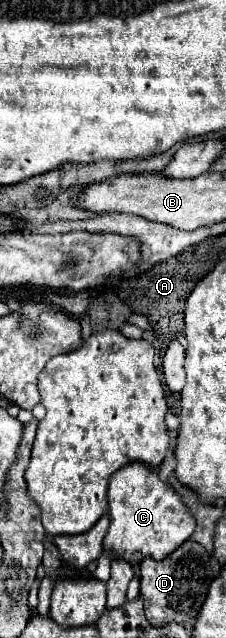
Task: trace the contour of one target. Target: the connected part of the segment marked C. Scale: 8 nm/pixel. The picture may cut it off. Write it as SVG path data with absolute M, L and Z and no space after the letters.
M142 461L128 463L110 477L108 487L110 505L110 529L104 539L106 551L120 555L128 563L142 561L144 557L164 559L176 547L180 547L196 529L194 515L186 511L182 497L170 483L160 481L158 471Z

